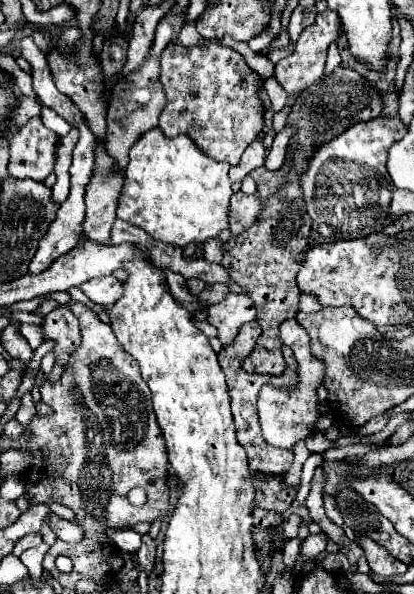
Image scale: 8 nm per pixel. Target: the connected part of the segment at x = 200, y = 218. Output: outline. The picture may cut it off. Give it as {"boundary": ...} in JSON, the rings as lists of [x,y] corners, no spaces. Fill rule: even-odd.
{"boundary":[[[160,127],[142,133],[128,157],[124,187],[118,199],[120,219],[144,229],[154,239],[178,247],[186,247],[192,241],[202,245],[206,239],[218,237],[222,229],[228,229],[232,183],[226,161],[204,155],[186,135],[166,137]]]}

